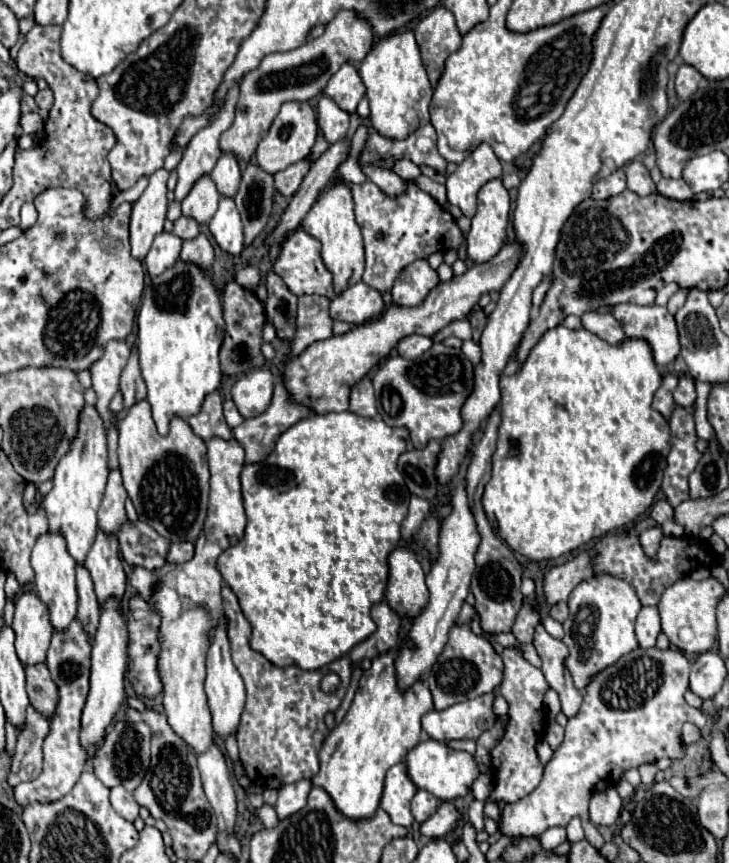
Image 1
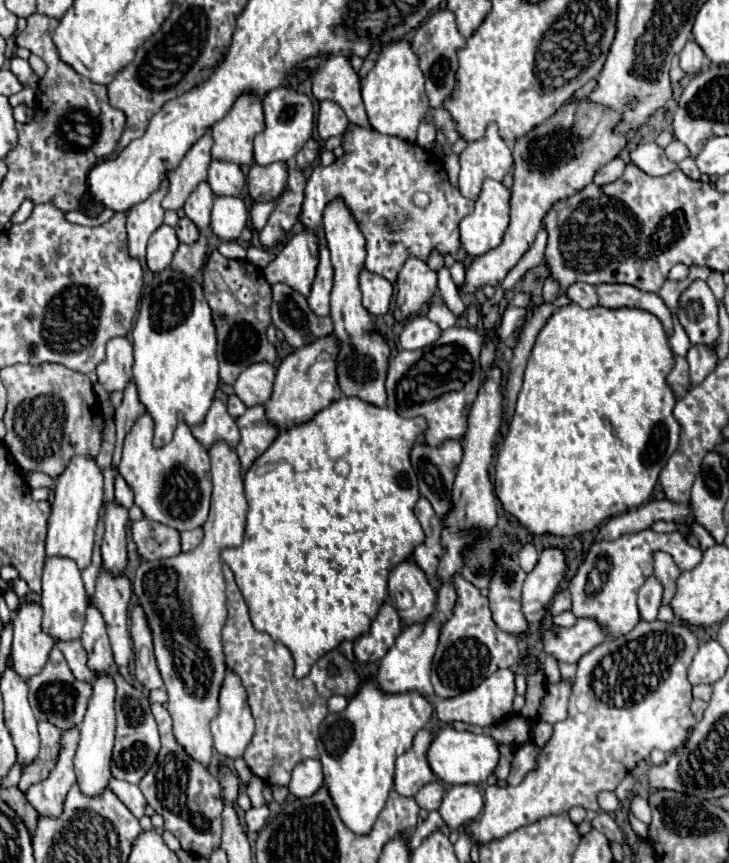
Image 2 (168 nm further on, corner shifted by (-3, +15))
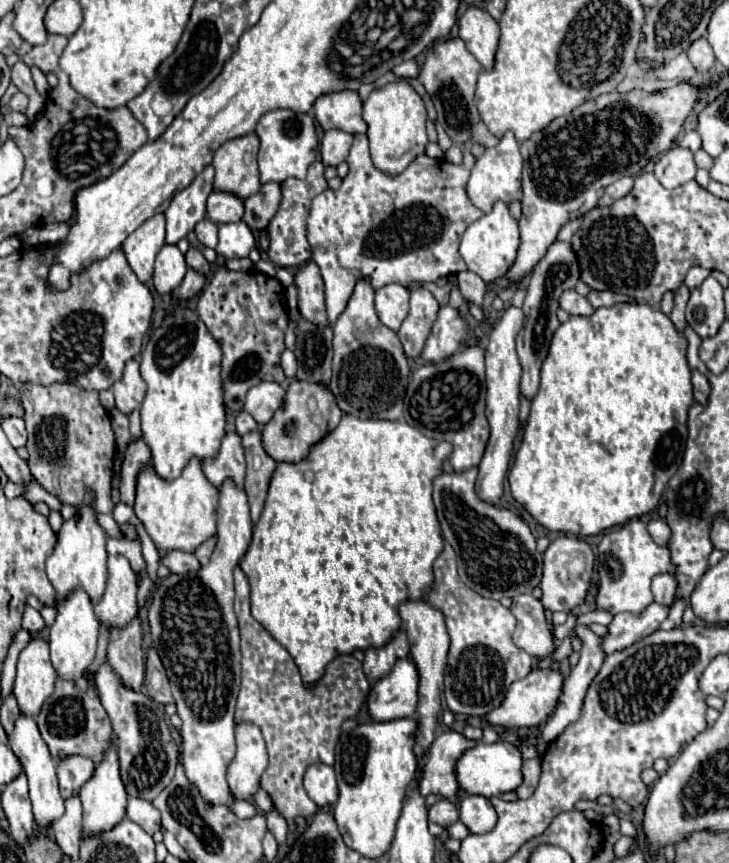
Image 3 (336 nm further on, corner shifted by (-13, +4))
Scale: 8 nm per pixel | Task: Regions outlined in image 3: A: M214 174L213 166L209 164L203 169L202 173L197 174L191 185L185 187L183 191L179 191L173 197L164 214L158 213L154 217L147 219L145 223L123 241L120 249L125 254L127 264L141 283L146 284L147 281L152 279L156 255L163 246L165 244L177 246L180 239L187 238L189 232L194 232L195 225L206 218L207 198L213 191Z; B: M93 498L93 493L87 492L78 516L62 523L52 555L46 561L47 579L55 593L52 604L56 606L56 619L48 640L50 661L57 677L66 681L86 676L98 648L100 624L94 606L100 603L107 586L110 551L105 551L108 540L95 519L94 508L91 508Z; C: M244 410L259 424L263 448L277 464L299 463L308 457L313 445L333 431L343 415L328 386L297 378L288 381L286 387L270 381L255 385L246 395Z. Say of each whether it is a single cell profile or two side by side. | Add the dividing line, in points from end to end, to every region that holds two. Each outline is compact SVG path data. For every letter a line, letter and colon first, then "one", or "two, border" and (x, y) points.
A: two, border (164, 214), (165, 229), (165, 243)
B: two, border (94, 605), (82, 590), (77, 589), (56, 606)
C: two, border (286, 387), (282, 404), (260, 426)

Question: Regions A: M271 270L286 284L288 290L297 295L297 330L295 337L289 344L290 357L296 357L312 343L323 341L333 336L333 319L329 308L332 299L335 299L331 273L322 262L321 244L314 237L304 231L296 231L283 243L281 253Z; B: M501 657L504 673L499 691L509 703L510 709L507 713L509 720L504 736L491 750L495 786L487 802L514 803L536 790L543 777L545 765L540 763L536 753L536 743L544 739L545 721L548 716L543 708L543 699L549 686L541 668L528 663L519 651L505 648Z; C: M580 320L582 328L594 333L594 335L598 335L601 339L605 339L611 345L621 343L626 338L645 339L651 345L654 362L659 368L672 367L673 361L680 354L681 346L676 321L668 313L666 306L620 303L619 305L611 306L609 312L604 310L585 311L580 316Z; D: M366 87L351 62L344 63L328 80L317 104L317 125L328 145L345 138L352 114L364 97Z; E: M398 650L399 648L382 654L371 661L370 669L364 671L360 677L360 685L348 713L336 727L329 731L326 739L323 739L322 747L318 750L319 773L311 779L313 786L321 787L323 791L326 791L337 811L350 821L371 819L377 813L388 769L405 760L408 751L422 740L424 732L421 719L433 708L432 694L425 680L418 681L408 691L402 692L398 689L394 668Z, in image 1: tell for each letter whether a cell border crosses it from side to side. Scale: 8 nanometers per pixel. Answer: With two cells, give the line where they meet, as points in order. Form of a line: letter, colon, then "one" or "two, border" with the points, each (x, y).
A: two, border (297, 298), (301, 294), (321, 294), (331, 299)
B: one
C: two, border (609, 311), (618, 324), (627, 337)
D: two, border (323, 94), (331, 98), (350, 116)
E: one

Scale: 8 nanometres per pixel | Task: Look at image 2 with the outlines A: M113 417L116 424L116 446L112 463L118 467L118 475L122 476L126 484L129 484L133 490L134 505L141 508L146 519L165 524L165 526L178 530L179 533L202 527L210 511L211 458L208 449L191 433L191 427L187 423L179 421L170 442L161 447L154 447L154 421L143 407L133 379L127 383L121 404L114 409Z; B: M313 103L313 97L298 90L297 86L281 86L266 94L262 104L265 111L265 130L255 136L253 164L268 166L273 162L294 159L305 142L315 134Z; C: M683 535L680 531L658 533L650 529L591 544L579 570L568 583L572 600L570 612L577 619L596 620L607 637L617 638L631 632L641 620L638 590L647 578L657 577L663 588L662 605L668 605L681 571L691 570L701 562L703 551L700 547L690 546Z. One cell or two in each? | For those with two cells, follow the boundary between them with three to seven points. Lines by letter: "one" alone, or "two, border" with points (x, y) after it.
A: two, border (145, 410), (134, 421), (124, 436), (121, 456), (117, 466)
B: one
C: two, border (682, 570), (666, 551), (657, 549), (652, 554), (652, 574)

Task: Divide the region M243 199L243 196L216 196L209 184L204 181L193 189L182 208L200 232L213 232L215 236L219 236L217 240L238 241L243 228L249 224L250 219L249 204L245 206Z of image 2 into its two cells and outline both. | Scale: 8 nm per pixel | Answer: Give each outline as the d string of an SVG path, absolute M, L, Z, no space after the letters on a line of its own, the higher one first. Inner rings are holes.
M206 181L200 182L182 206L185 215L197 225L200 232L207 232L210 229L210 215L215 197L209 184Z
M216 196L214 206L211 209L209 232L219 236L217 240L238 241L241 232L249 224L250 209L249 204L245 206L243 196Z

